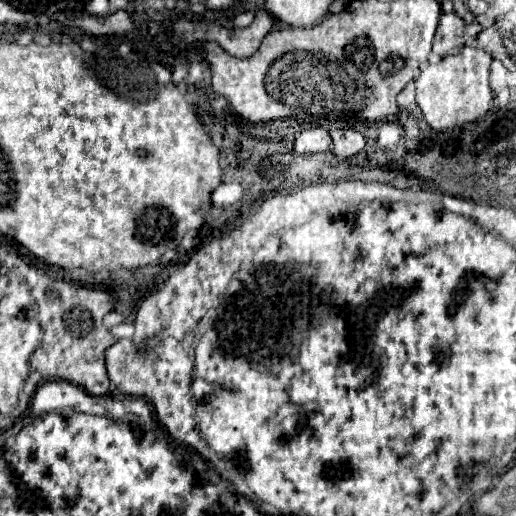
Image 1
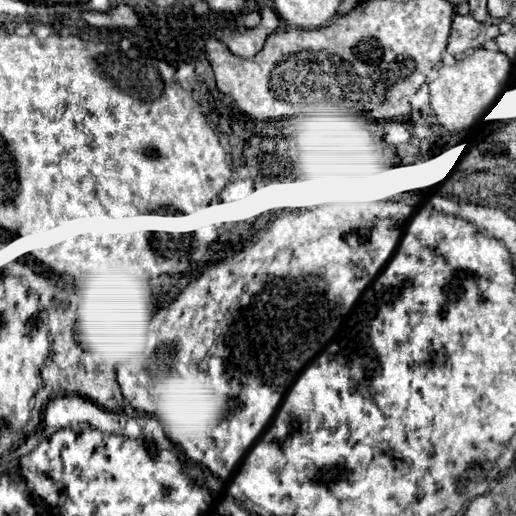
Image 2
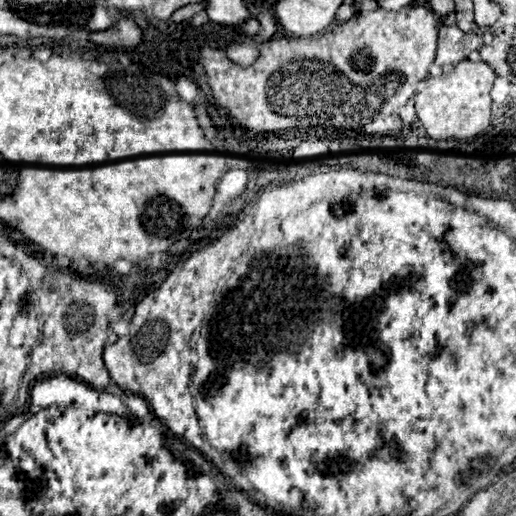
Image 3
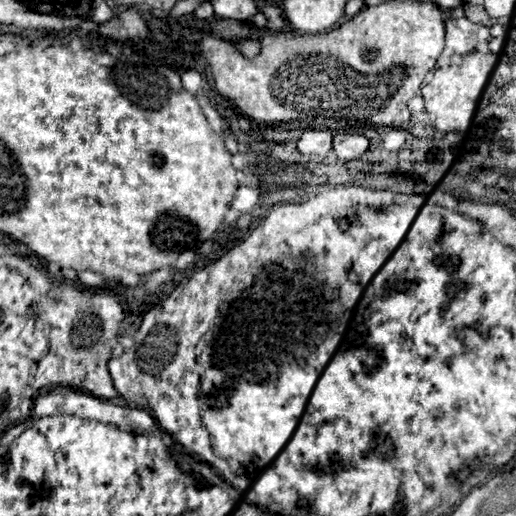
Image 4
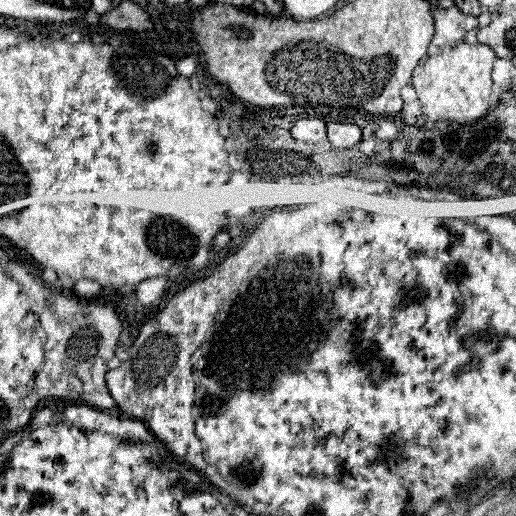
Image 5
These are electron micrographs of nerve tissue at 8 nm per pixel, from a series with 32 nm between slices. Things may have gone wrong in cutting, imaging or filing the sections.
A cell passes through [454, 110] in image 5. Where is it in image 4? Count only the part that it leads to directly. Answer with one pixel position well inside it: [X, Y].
[466, 98]

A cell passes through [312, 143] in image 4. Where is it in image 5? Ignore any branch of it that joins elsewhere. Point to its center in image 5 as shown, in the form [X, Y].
[306, 130]

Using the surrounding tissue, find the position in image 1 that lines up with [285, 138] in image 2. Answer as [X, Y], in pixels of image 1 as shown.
[280, 141]

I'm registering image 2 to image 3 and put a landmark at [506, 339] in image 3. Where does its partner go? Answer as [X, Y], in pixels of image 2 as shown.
[501, 347]

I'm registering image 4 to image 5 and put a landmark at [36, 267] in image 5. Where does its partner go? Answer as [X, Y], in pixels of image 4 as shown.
[39, 262]

